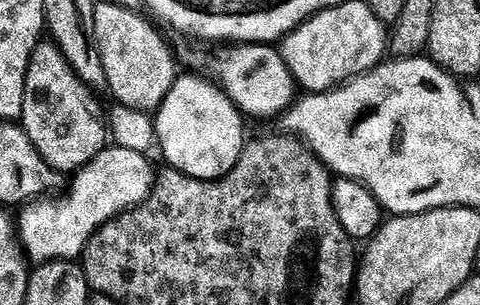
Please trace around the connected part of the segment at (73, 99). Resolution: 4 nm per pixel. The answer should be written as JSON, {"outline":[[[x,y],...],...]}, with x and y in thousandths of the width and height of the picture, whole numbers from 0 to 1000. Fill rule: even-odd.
{"outline":[[[94,138],[79,154],[52,292],[52,331],[44,351],[40,407],[52,423],[56,452],[65,452],[73,492],[102,534],[110,561],[158,570],[179,551],[223,482],[223,393],[215,361],[210,374],[208,334],[194,315],[200,315],[196,292],[181,285],[160,252],[156,230],[140,207],[117,144]]]}

